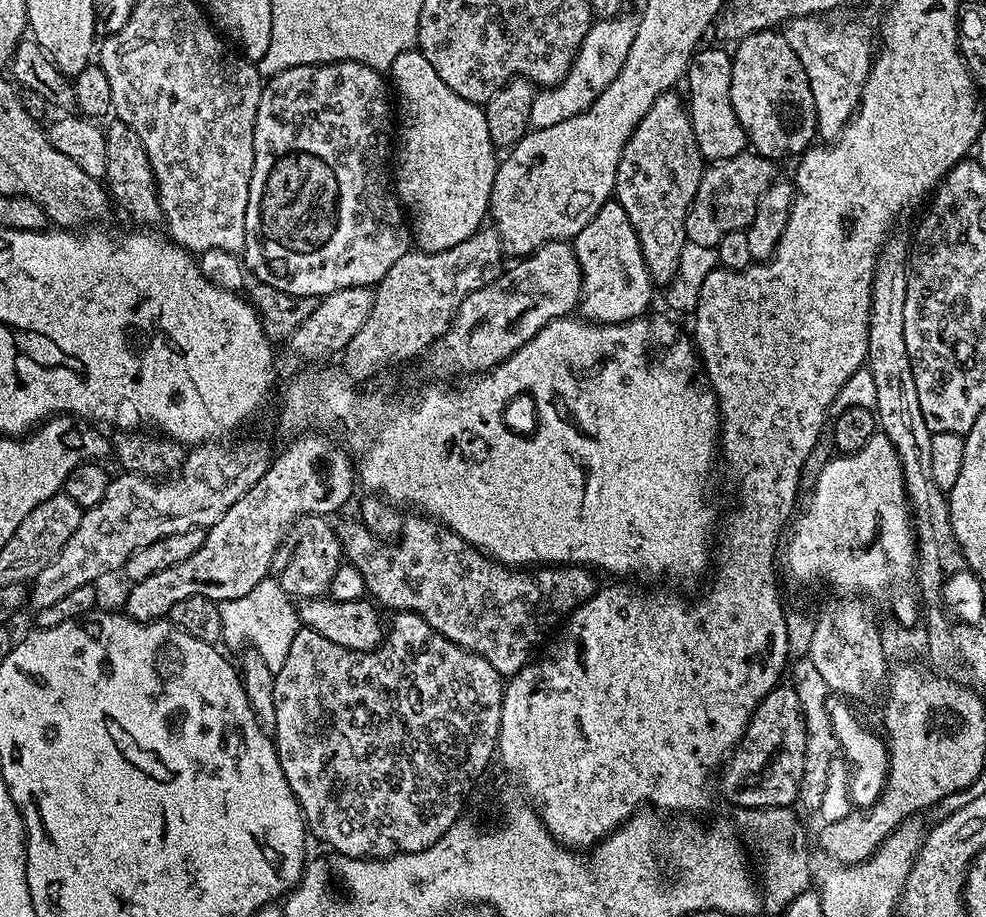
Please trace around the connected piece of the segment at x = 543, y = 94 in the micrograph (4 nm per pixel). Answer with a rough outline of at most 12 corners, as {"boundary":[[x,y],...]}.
{"boundary":[[597,19],[560,84],[537,91],[532,128],[582,114],[618,78],[636,20]]}

